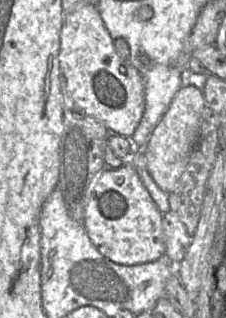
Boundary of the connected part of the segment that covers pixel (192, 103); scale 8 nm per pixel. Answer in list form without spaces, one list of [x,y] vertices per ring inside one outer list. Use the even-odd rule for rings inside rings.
[[[182,86],[143,148],[148,172],[163,192],[171,193],[186,169],[190,155],[199,139],[205,107],[202,90],[195,86]]]

